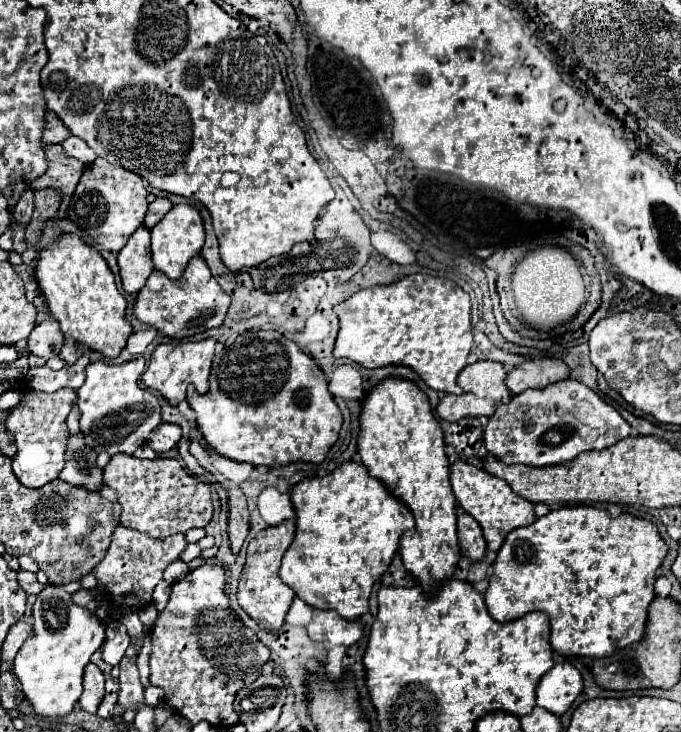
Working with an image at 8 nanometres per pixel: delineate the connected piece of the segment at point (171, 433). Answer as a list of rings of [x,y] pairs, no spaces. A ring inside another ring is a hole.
[[[159,423],[151,433],[149,433],[149,447],[157,453],[167,453],[173,447],[177,447],[181,439],[181,427],[173,423]]]

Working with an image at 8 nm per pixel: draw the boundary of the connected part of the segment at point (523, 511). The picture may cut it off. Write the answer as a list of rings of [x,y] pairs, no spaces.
[[[455,461],[451,465],[451,485],[455,491],[455,497],[459,501],[459,505],[477,519],[477,523],[483,529],[485,541],[487,541],[487,549],[489,551],[499,551],[501,543],[505,541],[505,535],[517,527],[527,527],[529,523],[533,523],[535,511],[533,511],[533,503],[529,503],[527,499],[515,495],[511,491],[511,487],[507,485],[507,481],[489,475],[487,471],[469,465],[465,461]]]

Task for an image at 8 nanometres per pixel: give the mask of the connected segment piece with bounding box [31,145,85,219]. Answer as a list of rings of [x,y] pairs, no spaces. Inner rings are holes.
[[[45,145],[45,157],[47,157],[49,169],[41,179],[35,179],[31,185],[35,191],[53,187],[53,189],[65,193],[61,209],[57,211],[57,217],[61,219],[65,215],[69,199],[71,199],[71,195],[79,183],[79,177],[83,175],[85,165],[73,157],[67,157],[61,145]]]

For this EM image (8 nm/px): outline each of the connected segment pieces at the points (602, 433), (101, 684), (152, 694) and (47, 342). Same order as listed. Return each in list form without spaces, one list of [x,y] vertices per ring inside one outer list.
[[[565,379],[541,391],[527,389],[513,395],[509,405],[499,405],[483,431],[483,441],[487,451],[503,463],[545,467],[571,461],[583,451],[601,451],[625,439],[629,429],[629,423],[595,391],[575,379]]]
[[[93,663],[85,667],[85,677],[83,677],[83,693],[79,699],[79,705],[87,713],[97,713],[101,701],[105,697],[105,677],[101,669]]]
[[[149,685],[149,687],[145,687],[143,699],[145,699],[145,703],[147,703],[149,707],[155,707],[155,705],[163,699],[163,691],[157,689],[157,687],[153,687],[153,685]]]
[[[45,319],[33,329],[27,343],[31,343],[33,355],[51,359],[51,357],[57,357],[61,353],[61,347],[65,343],[65,335],[61,333],[59,323],[55,319]]]

